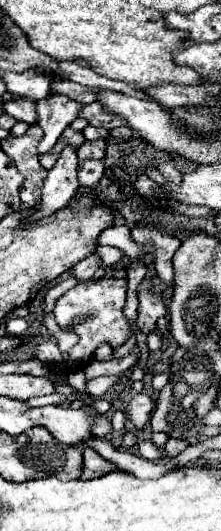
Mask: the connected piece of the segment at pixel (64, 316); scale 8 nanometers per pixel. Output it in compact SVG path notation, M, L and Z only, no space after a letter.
M110 277L90 281L90 283L78 283L76 287L66 291L58 299L58 303L54 307L54 315L56 315L56 321L60 327L68 327L68 323L78 315L88 317L84 323L80 323L72 329L80 337L80 341L76 343L76 347L72 347L68 353L64 353L66 355L66 359L62 363L64 369L72 369L72 367L78 367L80 363L86 363L94 355L96 347L102 343L120 347L128 339L130 325L122 313L124 303L126 303L126 279L110 279Z

